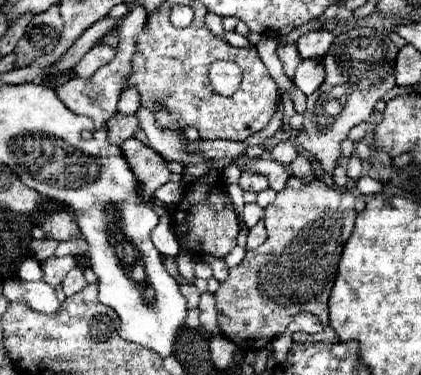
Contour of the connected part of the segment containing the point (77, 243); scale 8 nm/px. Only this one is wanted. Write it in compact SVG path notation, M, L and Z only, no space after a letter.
M72 238L72 240L66 240L66 242L60 242L54 256L64 256L64 254L70 254L70 256L86 256L88 254L88 246L84 242L84 238Z

